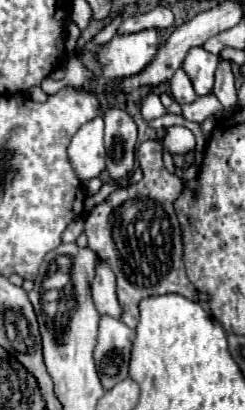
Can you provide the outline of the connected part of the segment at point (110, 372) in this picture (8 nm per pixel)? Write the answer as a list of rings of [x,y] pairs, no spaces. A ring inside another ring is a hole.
[[[101,316],[99,336],[95,346],[95,366],[105,390],[127,378],[129,354],[135,338],[135,330],[127,328],[121,320]]]

